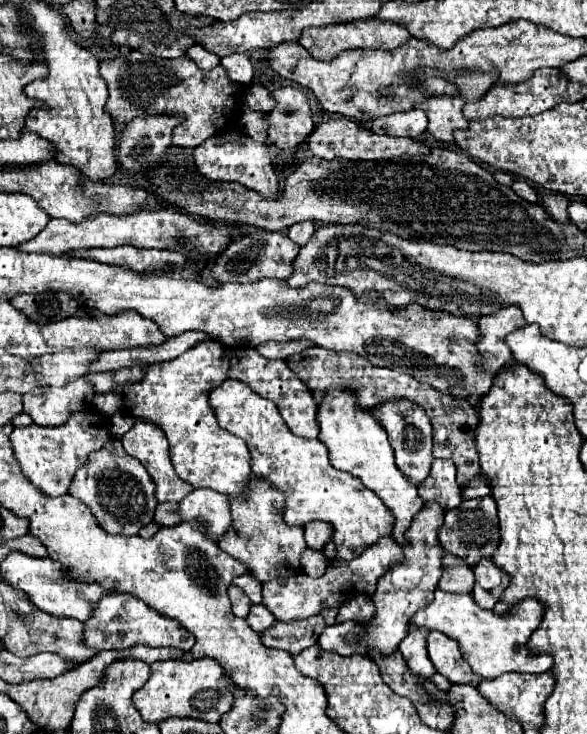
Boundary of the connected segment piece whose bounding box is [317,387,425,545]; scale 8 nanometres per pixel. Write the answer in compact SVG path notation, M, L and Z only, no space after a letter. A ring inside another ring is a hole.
M333 387L327 391L329 395L323 399L317 411L319 423L319 441L329 449L329 461L335 469L357 475L367 489L371 489L393 513L393 539L399 545L405 545L405 531L409 529L413 517L425 507L425 503L417 495L417 485L409 483L405 475L399 471L393 459L393 449L387 441L387 433L379 425L379 421L371 415L369 409L359 409L353 397L353 391Z

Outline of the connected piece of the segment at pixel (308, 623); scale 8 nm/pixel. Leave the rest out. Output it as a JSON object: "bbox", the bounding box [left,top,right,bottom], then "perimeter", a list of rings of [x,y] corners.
{"bbox":[261,615,325,655],"perimeter":[[[313,615],[309,619],[291,621],[291,623],[275,621],[273,627],[261,633],[261,639],[265,647],[297,655],[303,649],[315,645],[323,629],[325,629],[325,619],[321,619],[321,615]]]}

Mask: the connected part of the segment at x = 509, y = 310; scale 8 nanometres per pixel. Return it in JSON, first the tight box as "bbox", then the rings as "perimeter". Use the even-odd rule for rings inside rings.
{"bbox":[479,305,525,371],"perimeter":[[[505,305],[497,311],[479,317],[479,343],[481,363],[489,371],[497,371],[505,367],[507,361],[513,359],[509,347],[505,345],[505,335],[515,331],[515,327],[523,325],[525,319],[517,305]]]}

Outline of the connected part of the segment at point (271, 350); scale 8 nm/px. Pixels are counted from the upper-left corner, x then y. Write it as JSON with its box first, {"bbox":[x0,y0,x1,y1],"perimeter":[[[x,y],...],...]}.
{"bbox":[255,341,313,359],"perimeter":[[[287,341],[287,343],[261,343],[261,347],[255,347],[263,357],[267,359],[287,359],[289,355],[301,353],[305,347],[309,347],[313,343],[309,341]]]}

